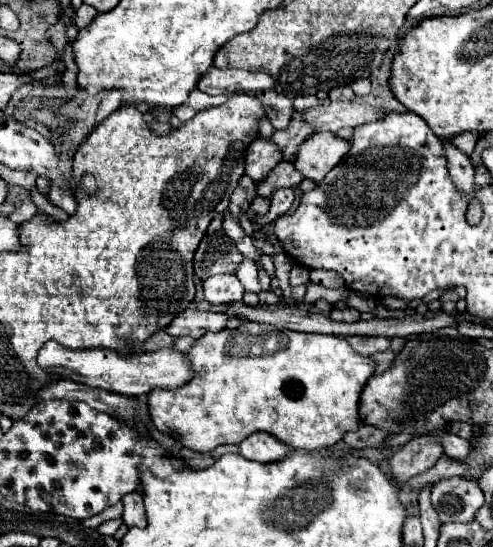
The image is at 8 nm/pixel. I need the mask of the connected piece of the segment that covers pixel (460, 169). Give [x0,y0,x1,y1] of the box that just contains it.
[442,140,474,192]

